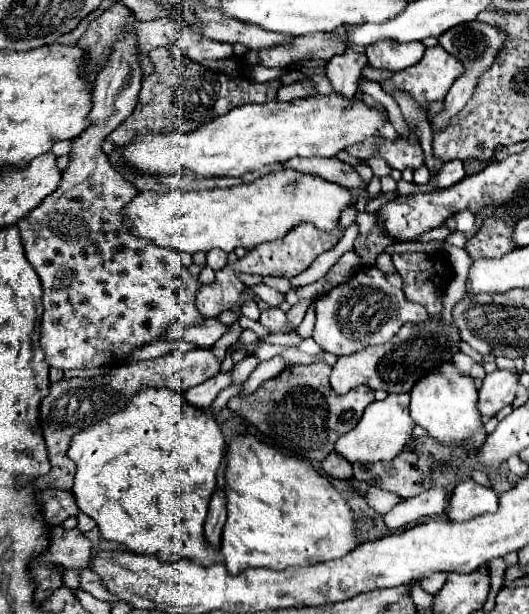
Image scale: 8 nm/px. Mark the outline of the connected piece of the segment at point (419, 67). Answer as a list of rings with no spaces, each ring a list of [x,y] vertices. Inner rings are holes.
[[[434,46],[434,48],[426,48],[426,52],[424,52],[424,56],[422,56],[422,60],[418,64],[396,72],[390,80],[384,80],[380,84],[388,94],[394,92],[394,90],[406,90],[424,108],[426,102],[444,100],[444,96],[448,94],[454,80],[462,76],[462,70],[464,70],[464,66],[462,66],[462,62],[458,58],[448,54],[442,46]]]

